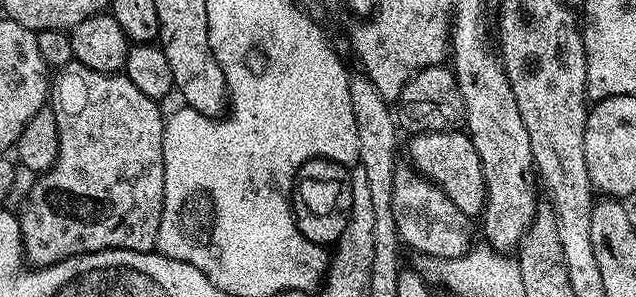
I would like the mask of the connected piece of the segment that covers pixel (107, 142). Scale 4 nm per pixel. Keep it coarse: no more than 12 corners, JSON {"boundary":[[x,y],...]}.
{"boundary":[[126,75],[53,83],[28,264],[156,250],[164,112]]}

